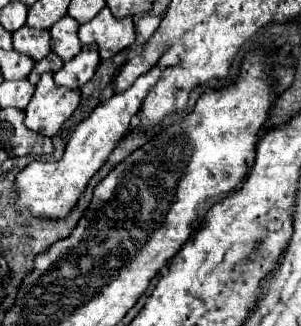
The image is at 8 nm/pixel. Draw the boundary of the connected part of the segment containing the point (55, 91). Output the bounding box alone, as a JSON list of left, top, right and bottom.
[25,72,81,136]

